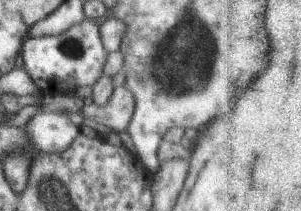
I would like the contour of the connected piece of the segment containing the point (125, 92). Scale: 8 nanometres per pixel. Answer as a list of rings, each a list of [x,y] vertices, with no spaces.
[[[125,85],[116,86],[104,106],[96,106],[94,103],[84,105],[80,115],[84,119],[104,124],[114,132],[124,132],[132,122],[136,105],[137,100],[134,98],[134,94]]]

